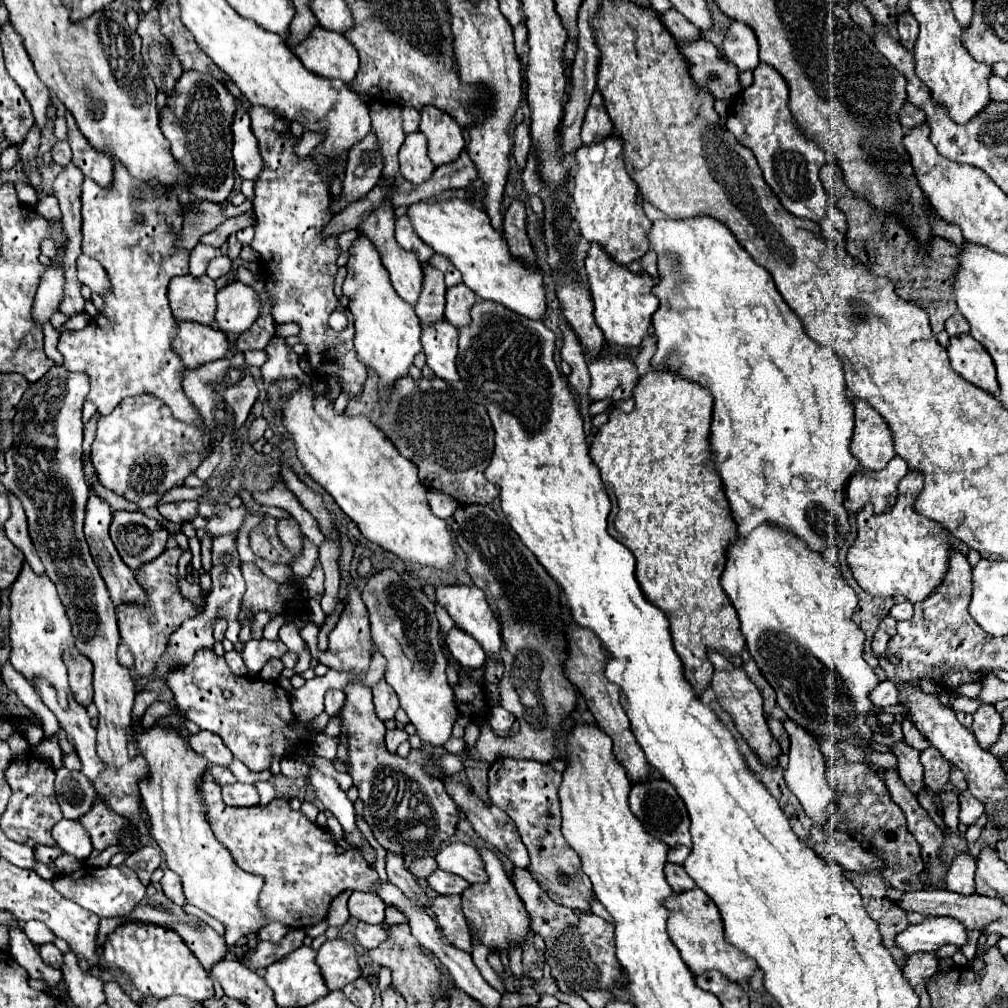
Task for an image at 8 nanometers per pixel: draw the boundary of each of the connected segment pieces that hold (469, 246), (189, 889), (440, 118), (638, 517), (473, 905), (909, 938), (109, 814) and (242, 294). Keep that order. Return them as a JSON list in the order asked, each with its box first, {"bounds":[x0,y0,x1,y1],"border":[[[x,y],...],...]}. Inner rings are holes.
[{"bounds":[406,198,546,320],"border":[[[428,198],[410,204],[406,216],[412,222],[412,228],[418,238],[426,242],[436,254],[446,256],[462,272],[464,284],[474,294],[484,300],[498,302],[520,316],[542,320],[546,310],[542,272],[528,268],[526,264],[510,256],[504,236],[492,228],[490,218],[484,210],[460,198]]]},{"bounds":[130,724,268,944],"border":[[[160,724],[136,732],[130,754],[136,756],[138,752],[150,766],[150,778],[140,784],[140,794],[152,822],[152,838],[162,848],[168,868],[180,874],[186,902],[220,920],[226,926],[224,938],[228,944],[236,944],[248,934],[258,934],[268,924],[258,906],[264,880],[238,868],[230,852],[212,834],[198,792],[202,774],[208,770],[210,762],[192,752],[178,732]]]},{"bounds":[420,106,466,166],"border":[[[428,106],[420,110],[420,128],[428,138],[428,156],[436,166],[448,164],[456,160],[466,146],[464,130],[436,106]]]},{"bounds":[590,368,744,694],"border":[[[650,368],[634,388],[634,410],[624,414],[612,410],[604,426],[590,444],[590,458],[600,468],[605,486],[610,486],[618,500],[616,530],[624,538],[624,546],[636,558],[636,580],[654,606],[658,606],[670,620],[670,632],[674,650],[678,652],[688,682],[698,694],[710,684],[710,660],[706,648],[714,648],[726,656],[734,666],[742,664],[740,652],[744,648],[744,636],[740,632],[738,614],[720,586],[720,576],[726,566],[726,552],[730,538],[736,538],[736,522],[732,518],[730,504],[724,496],[720,478],[712,466],[710,454],[710,422],[712,422],[712,394],[670,370]]]},{"bounds":[462,848,530,950],"border":[[[480,848],[480,856],[486,864],[488,882],[472,884],[462,892],[462,910],[464,910],[464,916],[474,924],[476,934],[484,946],[508,950],[510,940],[522,942],[522,938],[528,934],[528,928],[530,928],[528,926],[530,924],[528,912],[520,900],[520,896],[516,894],[516,888],[510,880],[510,874],[504,868],[502,860],[496,856],[496,852],[490,848]]]},{"bounds":[896,916,968,956],"border":[[[950,916],[924,918],[920,924],[914,924],[896,936],[896,944],[908,956],[914,952],[934,952],[946,944],[962,948],[966,942],[968,930],[964,930],[964,926]]]},{"bounds":[78,802,130,852],"border":[[[102,802],[92,804],[92,808],[84,816],[80,816],[78,822],[86,828],[90,840],[92,840],[92,846],[100,852],[112,844],[118,844],[118,836],[120,836],[122,828],[126,828],[126,824],[130,824],[130,820],[118,816]]]},{"bounds":[216,282,260,334],"border":[[[232,282],[230,286],[224,286],[218,292],[216,302],[216,324],[226,334],[244,334],[260,316],[258,294],[242,282]]]}]

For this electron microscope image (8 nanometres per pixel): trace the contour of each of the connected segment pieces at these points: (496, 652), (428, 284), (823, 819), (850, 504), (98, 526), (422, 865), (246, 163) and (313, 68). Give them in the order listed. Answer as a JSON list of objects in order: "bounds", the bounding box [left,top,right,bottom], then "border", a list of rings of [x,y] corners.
[{"bounds":[436,586,502,664],"border":[[[442,586],[436,590],[436,598],[440,606],[444,606],[450,614],[450,618],[460,626],[466,634],[470,634],[486,652],[488,660],[502,664],[500,648],[502,648],[502,638],[500,638],[500,624],[496,622],[492,610],[488,608],[488,602],[484,598],[484,592],[476,586]]]},{"bounds":[414,264,446,328],"border":[[[424,264],[424,288],[414,308],[422,328],[428,328],[444,318],[444,294],[446,294],[444,276],[436,272],[436,268]]]},{"bounds":[784,720,836,830],"border":[[[786,720],[784,726],[786,726],[786,732],[790,736],[790,752],[788,752],[790,762],[788,762],[786,772],[784,772],[786,784],[792,790],[792,794],[800,800],[800,804],[802,804],[806,816],[812,820],[814,828],[826,830],[826,826],[832,820],[828,808],[836,806],[836,790],[828,784],[828,766],[826,766],[826,760],[820,752],[820,744],[816,742],[814,736],[810,736],[804,728],[800,728],[792,720]]]},{"bounds":[844,456,908,512],"border":[[[896,456],[884,470],[872,472],[858,468],[848,482],[844,506],[848,512],[858,512],[862,506],[872,504],[874,512],[884,512],[898,500],[898,484],[908,474],[904,458]]]},{"bounds":[84,492,148,606],"border":[[[90,492],[90,498],[88,498],[88,506],[86,506],[86,526],[84,526],[84,532],[86,532],[86,540],[88,540],[88,546],[90,546],[90,552],[92,552],[92,558],[94,558],[94,564],[98,566],[104,582],[106,582],[106,588],[110,592],[110,598],[116,606],[120,604],[140,604],[140,606],[148,606],[148,594],[144,592],[144,588],[138,584],[134,572],[120,560],[112,540],[110,540],[110,534],[108,534],[108,528],[110,528],[110,522],[112,522],[112,510],[108,506],[108,502],[104,502],[102,498],[98,498],[94,492]]]},{"bounds":[410,856,438,878],"border":[[[422,856],[422,858],[416,858],[412,864],[410,864],[410,872],[418,878],[428,878],[434,870],[438,868],[436,860],[432,856]]]},{"bounds":[232,100,262,180],"border":[[[236,100],[236,112],[232,120],[232,138],[234,138],[232,154],[234,154],[236,172],[244,180],[256,180],[262,170],[262,158],[258,154],[258,140],[254,138],[250,130],[248,110],[244,108],[242,100]]]},{"bounds":[294,26,358,84],"border":[[[316,26],[304,42],[294,50],[300,62],[314,74],[328,80],[342,80],[350,84],[358,72],[358,52],[356,48],[336,32],[328,32]]]}]

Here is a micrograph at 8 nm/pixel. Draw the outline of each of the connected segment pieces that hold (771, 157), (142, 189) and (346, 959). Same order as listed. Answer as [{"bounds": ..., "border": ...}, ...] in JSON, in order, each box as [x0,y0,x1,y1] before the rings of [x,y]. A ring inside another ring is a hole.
[{"bounds":[726,64,828,224],"border":[[[758,64],[754,70],[754,82],[740,92],[732,106],[726,128],[736,136],[740,144],[750,148],[762,168],[764,180],[780,200],[780,204],[798,218],[808,218],[822,224],[828,194],[820,180],[820,168],[824,166],[824,150],[818,142],[804,138],[794,122],[788,108],[788,84],[786,80],[768,64]]]},{"bounds":[58,160,200,426],"border":[[[114,160],[114,180],[108,188],[100,188],[100,184],[88,178],[84,178],[82,182],[82,252],[86,256],[96,258],[104,266],[110,280],[110,288],[102,294],[104,308],[100,308],[98,314],[90,318],[84,330],[62,330],[58,350],[64,356],[64,368],[68,372],[88,374],[88,400],[98,408],[100,414],[110,414],[130,394],[150,394],[160,398],[172,410],[172,416],[176,420],[198,426],[200,414],[196,412],[188,396],[184,396],[180,384],[180,376],[186,366],[172,348],[172,340],[176,340],[178,320],[172,314],[166,296],[170,278],[178,274],[188,274],[190,250],[176,246],[176,240],[182,232],[182,222],[184,214],[176,192],[172,192],[170,186],[150,186],[148,182],[130,176],[124,164],[120,164],[120,160]]]},{"bounds":[316,938,360,990],"border":[[[336,938],[326,940],[318,950],[316,964],[322,972],[322,978],[328,990],[342,990],[346,984],[360,978],[360,966],[356,962],[356,952],[352,944]],[[340,982],[340,988],[338,988]]]}]

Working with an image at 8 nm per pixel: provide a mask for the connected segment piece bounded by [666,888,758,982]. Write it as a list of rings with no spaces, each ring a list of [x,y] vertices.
[[[692,888],[688,892],[674,894],[672,898],[666,900],[666,906],[674,910],[668,920],[668,934],[676,944],[676,948],[680,950],[680,956],[696,976],[702,976],[704,972],[710,972],[710,970],[718,970],[728,980],[740,982],[744,978],[750,978],[758,970],[758,964],[752,958],[748,958],[734,946],[726,944],[720,912],[716,904],[710,900],[710,896],[706,896],[704,890]]]

